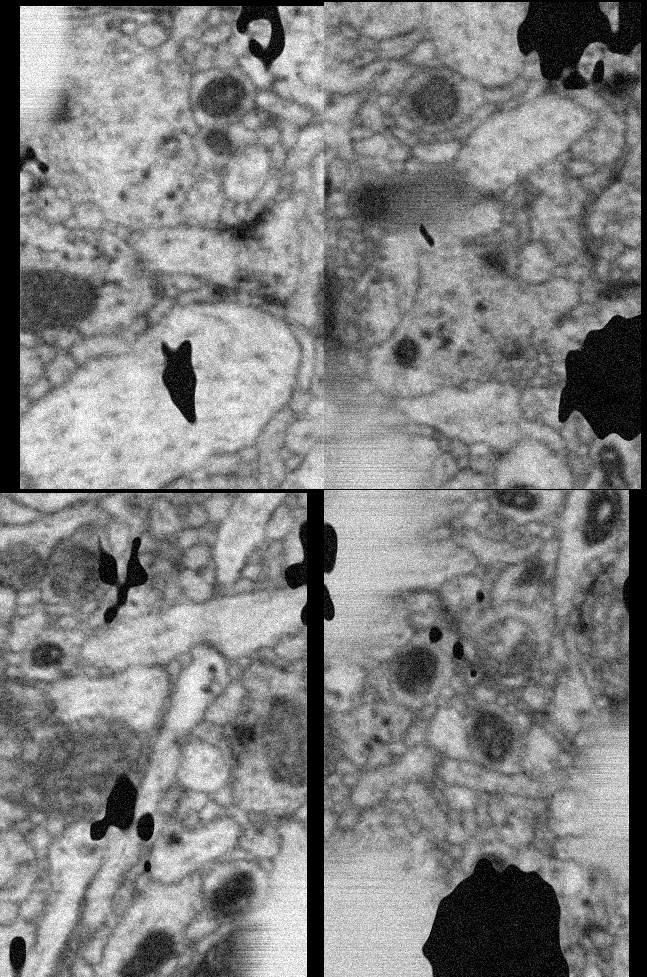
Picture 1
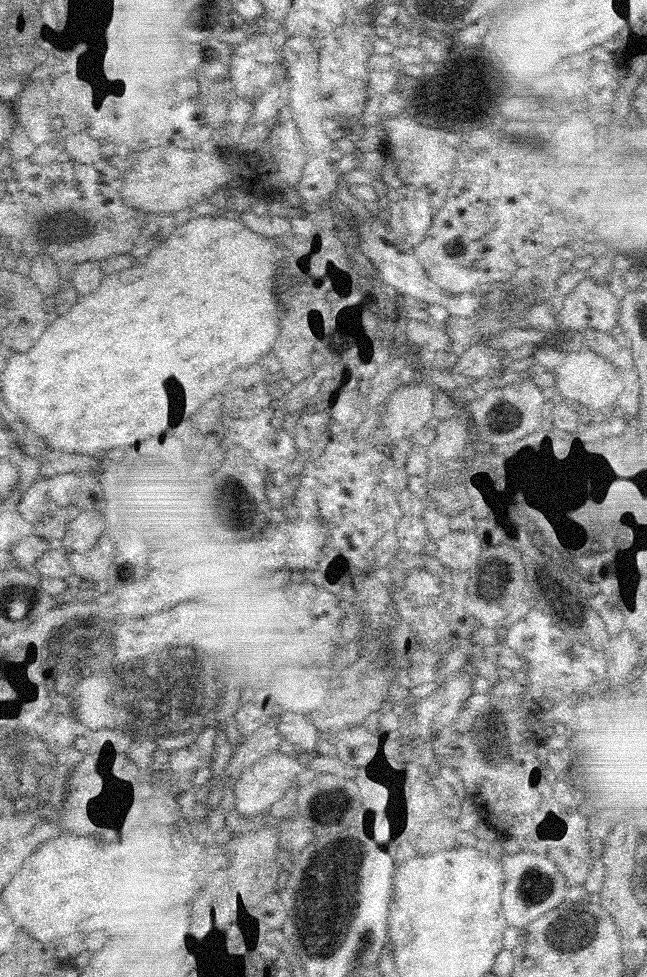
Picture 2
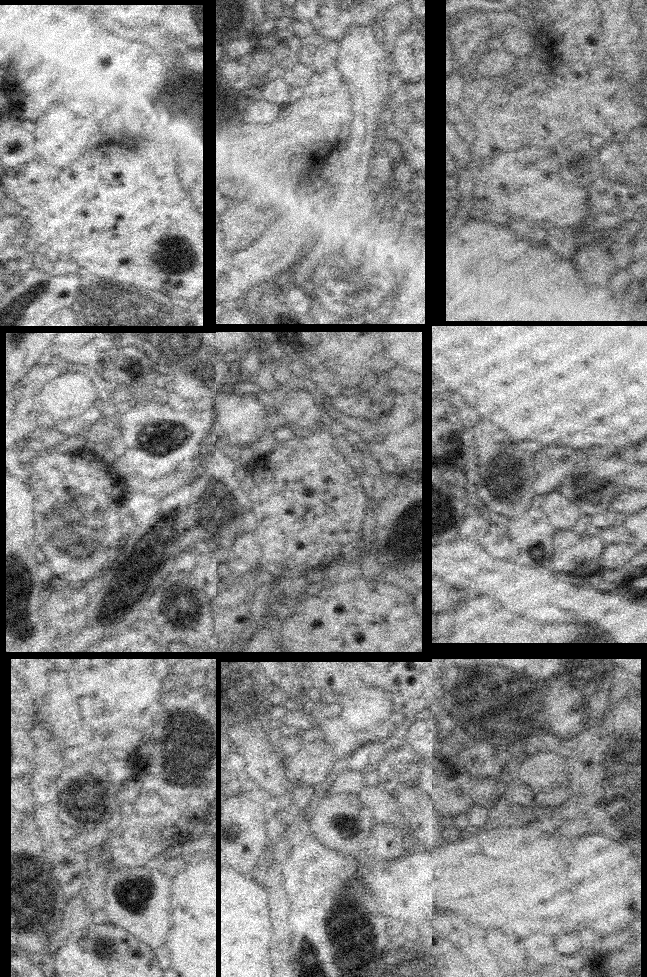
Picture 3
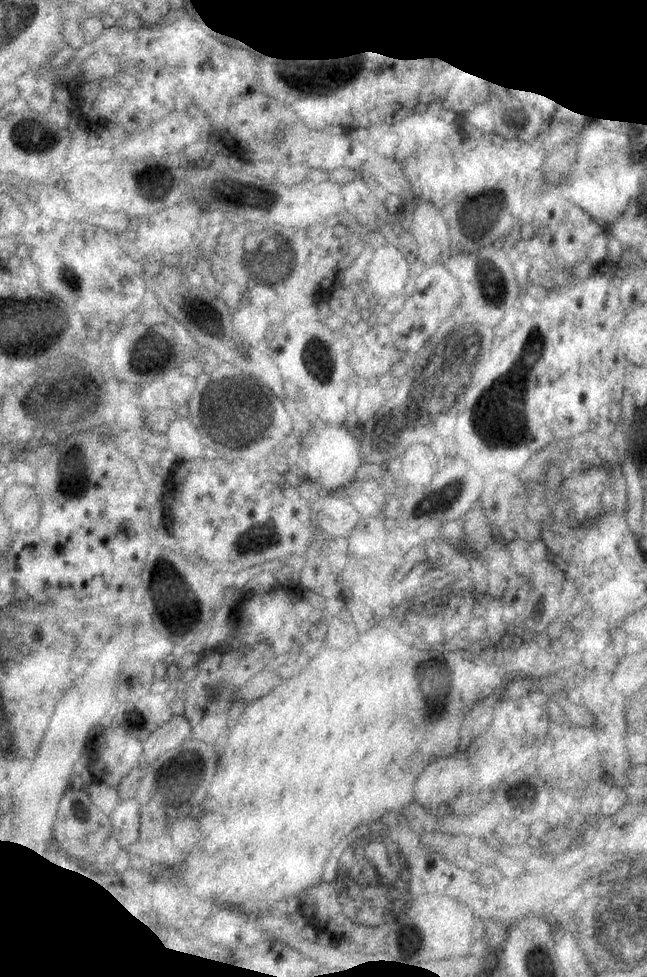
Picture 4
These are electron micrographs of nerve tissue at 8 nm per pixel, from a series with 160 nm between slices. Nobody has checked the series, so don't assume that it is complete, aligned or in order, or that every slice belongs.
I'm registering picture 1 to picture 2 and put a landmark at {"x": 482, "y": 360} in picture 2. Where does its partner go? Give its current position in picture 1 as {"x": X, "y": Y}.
{"x": 429, "y": 458}

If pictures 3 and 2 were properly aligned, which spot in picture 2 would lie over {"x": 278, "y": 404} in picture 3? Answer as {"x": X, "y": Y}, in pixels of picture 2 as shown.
{"x": 368, "y": 391}

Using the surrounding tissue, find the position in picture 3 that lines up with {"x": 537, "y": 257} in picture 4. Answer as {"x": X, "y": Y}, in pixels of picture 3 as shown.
{"x": 2, "y": 247}

